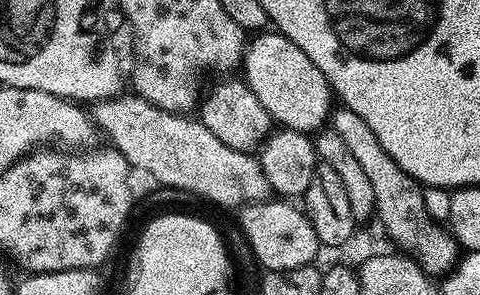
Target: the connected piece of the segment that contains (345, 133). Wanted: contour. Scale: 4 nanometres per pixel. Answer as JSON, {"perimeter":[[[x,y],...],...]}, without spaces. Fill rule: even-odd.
{"perimeter":[[[339,106],[332,111],[331,127],[345,141],[345,146],[355,155],[357,162],[364,167],[364,173],[368,175],[369,182],[373,185],[373,194],[377,220],[380,220],[382,231],[395,243],[396,247],[416,260],[423,271],[430,276],[443,276],[450,272],[458,263],[459,247],[450,231],[443,227],[438,221],[432,219],[425,206],[424,189],[407,171],[401,169],[385,152],[381,142],[377,141],[377,136],[373,130],[366,125],[365,120],[353,110]]]}

